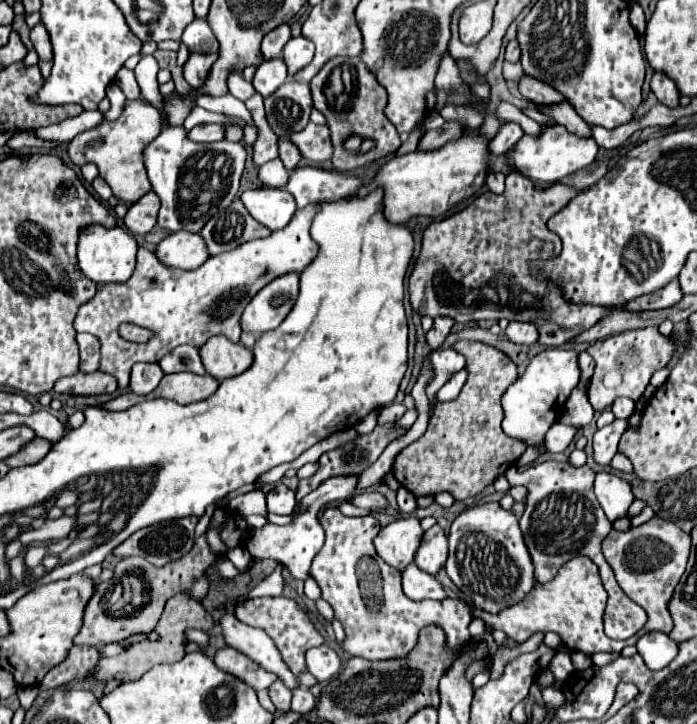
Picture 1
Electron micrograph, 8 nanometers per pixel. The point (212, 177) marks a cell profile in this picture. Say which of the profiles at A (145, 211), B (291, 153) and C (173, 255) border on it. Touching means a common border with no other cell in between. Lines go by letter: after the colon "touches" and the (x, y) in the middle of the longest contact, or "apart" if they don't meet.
A: touches (160, 204)
B: apart
C: touches (184, 230)

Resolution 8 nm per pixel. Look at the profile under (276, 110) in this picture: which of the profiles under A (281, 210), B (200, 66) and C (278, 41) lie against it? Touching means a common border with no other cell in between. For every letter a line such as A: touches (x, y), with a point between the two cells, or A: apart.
A: apart
B: apart
C: apart

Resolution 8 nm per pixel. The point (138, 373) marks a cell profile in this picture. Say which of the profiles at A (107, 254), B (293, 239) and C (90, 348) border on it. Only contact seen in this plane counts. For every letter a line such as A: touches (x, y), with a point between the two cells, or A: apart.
A: apart
B: touches (134, 364)
C: apart

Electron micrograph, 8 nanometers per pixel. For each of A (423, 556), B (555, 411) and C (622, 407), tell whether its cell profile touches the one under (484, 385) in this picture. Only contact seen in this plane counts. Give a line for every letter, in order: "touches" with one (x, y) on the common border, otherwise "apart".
A: apart
B: touches (503, 415)
C: apart

